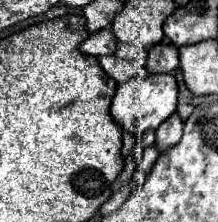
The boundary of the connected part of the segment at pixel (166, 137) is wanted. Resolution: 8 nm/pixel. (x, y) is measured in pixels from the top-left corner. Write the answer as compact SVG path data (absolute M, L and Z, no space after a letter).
M173 113L173 117L169 117L169 121L163 121L155 133L157 135L155 145L157 145L159 153L173 147L181 139L181 133L183 133L183 121L177 113Z

